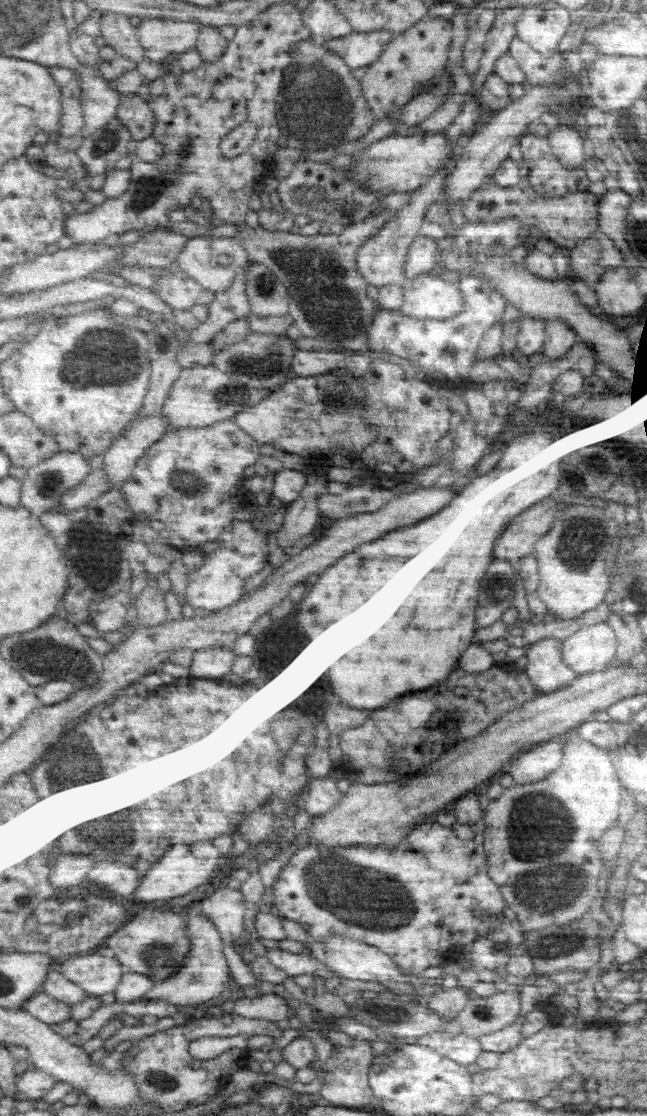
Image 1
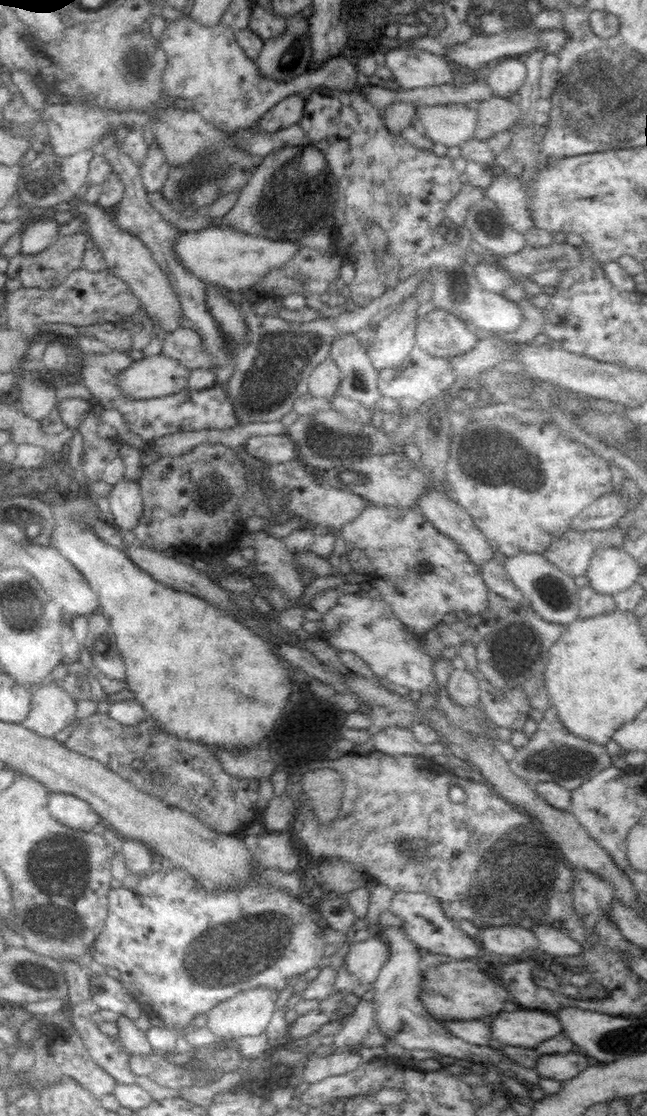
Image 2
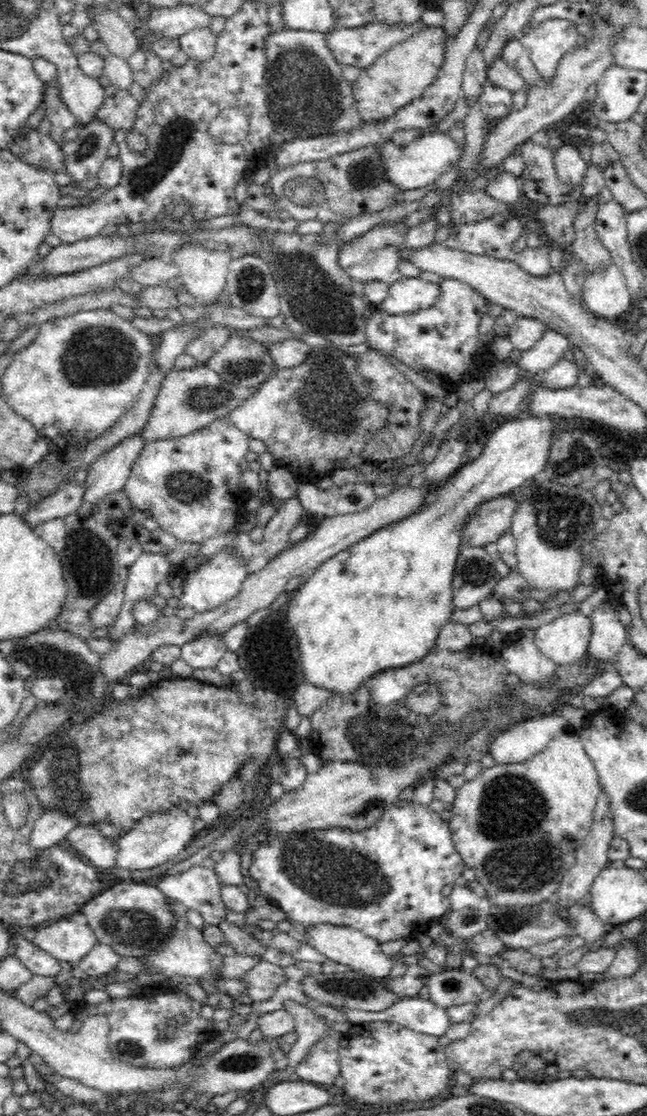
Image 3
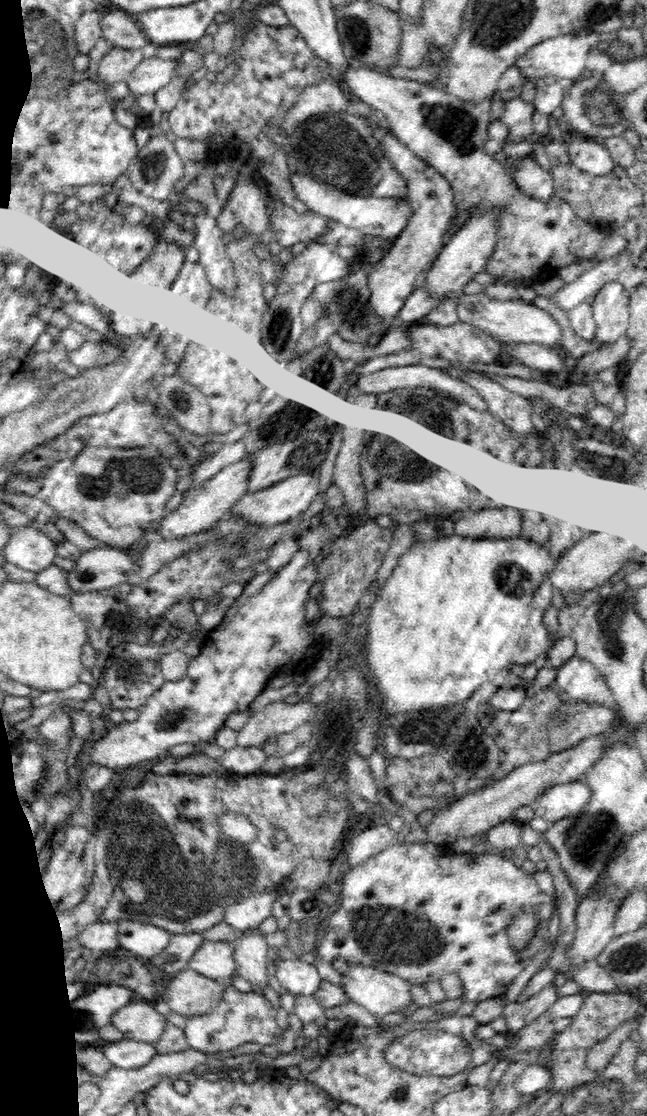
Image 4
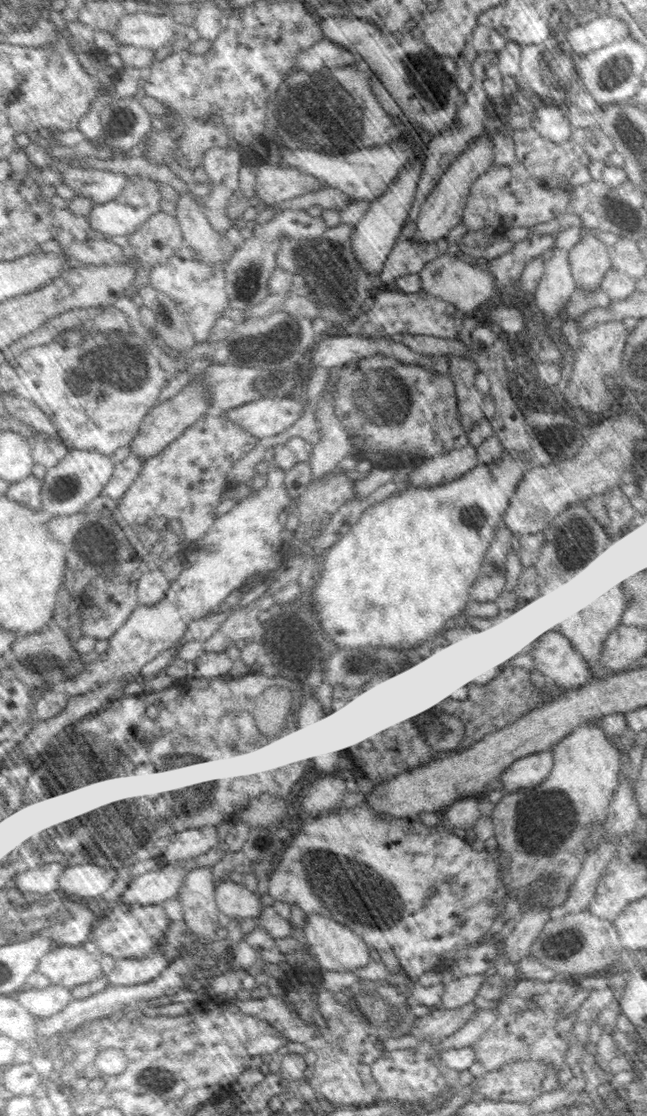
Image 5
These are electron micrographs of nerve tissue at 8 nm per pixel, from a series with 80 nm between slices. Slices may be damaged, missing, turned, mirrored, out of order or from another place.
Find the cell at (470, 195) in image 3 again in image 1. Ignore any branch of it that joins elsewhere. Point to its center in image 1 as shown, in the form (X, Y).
(565, 221)

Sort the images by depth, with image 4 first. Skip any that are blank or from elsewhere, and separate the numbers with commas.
4, 5, 2, 1, 3

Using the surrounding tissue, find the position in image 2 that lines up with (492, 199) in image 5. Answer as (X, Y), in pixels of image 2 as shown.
(108, 298)

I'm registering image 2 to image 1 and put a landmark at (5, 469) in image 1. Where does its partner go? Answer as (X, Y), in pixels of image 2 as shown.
(596, 581)

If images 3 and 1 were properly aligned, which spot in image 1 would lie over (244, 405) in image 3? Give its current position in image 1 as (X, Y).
(255, 408)

